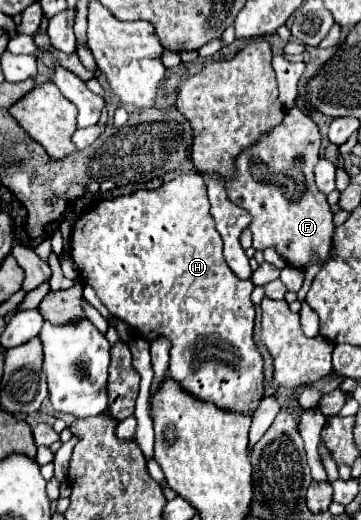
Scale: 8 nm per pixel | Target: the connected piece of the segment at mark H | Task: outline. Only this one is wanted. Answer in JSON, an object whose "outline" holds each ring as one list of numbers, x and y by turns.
{"outline":[[189,173,189,175,177,175,173,181,163,183,157,189,141,189,131,195,115,197,115,199,105,199,101,201,93,211,85,213,75,229,73,229,73,239,71,239,71,259,75,261,81,279,85,285,91,285,97,293,97,297,103,301,103,305,119,319,123,319,131,331,145,339,145,341,155,341,159,337,165,337,171,341,169,349,169,377,175,379,189,395,193,395,199,401,209,401,217,409,239,413,251,417,255,409,259,407,261,399,265,397,263,393,263,357,257,351,257,345,253,341,253,327,255,327,255,305,251,303,251,291,253,291,253,281,243,281,239,279,225,263,223,259,223,241,221,235,215,229,215,221,209,213,209,199,207,199,207,189,203,183,203,177,199,173]]}

